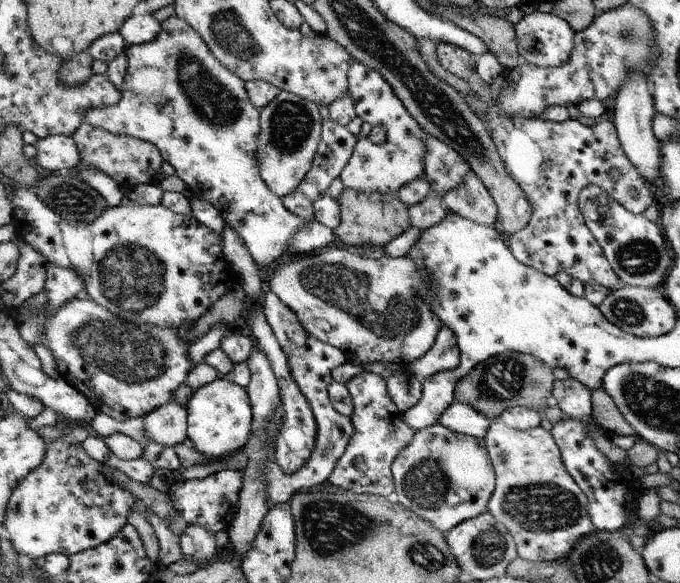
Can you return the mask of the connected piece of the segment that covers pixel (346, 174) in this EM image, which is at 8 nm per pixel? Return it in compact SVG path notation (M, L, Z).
M351 56L349 72L349 95L354 103L355 113L372 127L384 127L385 138L380 144L367 138L356 147L352 160L340 173L345 187L356 190L396 193L405 184L425 174L425 150L427 132L414 120L404 102L393 91L389 82L378 71Z

